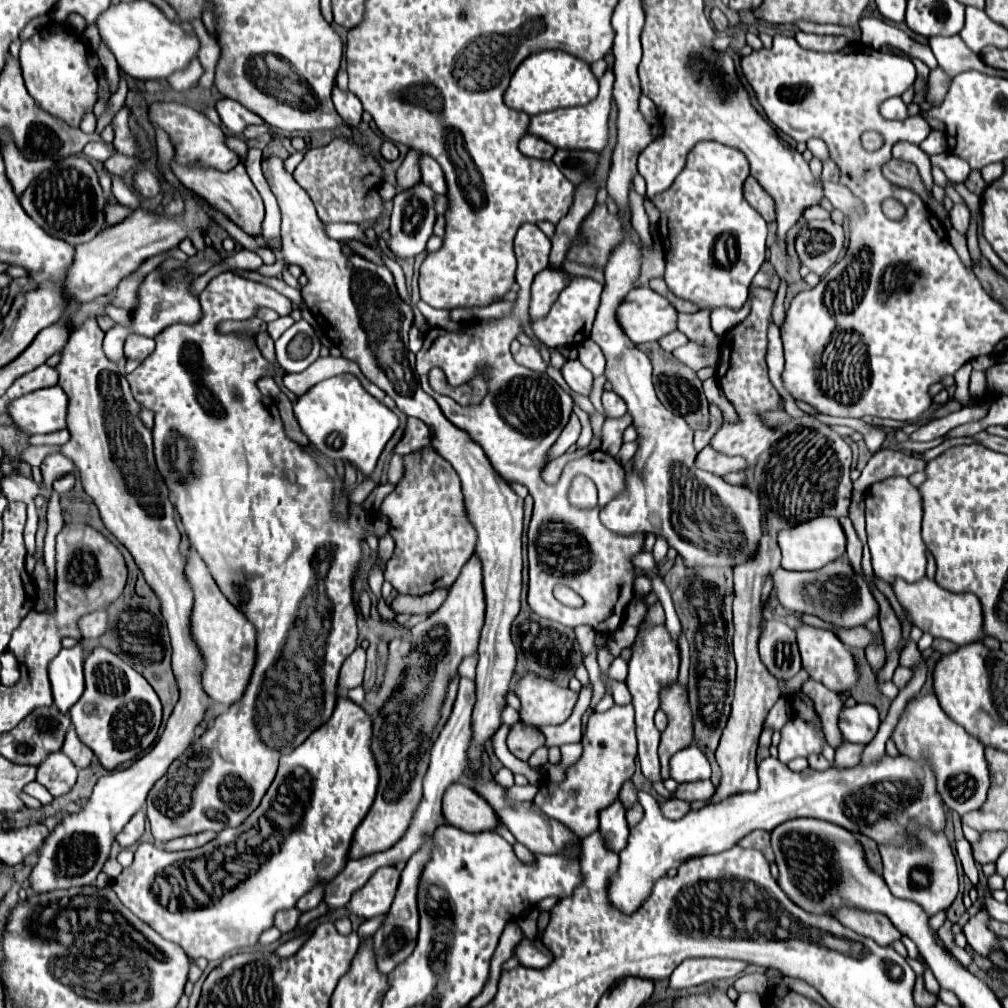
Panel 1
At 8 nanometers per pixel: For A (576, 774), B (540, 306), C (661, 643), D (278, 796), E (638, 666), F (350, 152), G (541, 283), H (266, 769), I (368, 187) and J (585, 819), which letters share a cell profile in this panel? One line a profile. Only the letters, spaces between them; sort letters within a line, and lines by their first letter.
A J
B G
C E
D
F I
H

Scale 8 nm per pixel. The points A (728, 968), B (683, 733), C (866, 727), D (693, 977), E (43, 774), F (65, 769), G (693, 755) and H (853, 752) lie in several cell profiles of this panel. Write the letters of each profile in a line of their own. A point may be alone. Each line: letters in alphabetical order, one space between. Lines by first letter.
A D
B
C
E F
G
H

